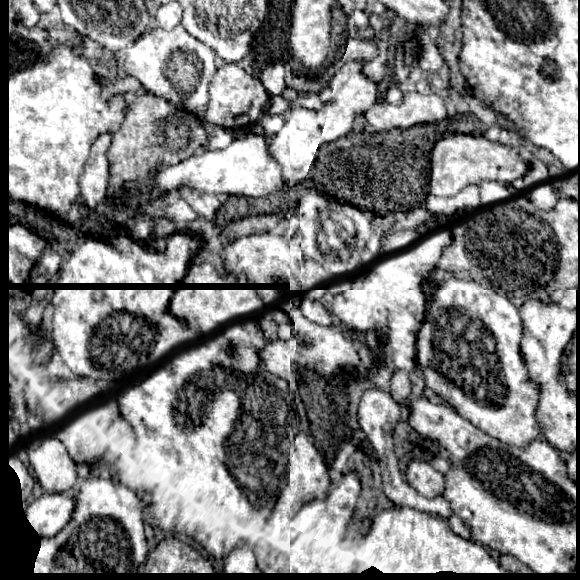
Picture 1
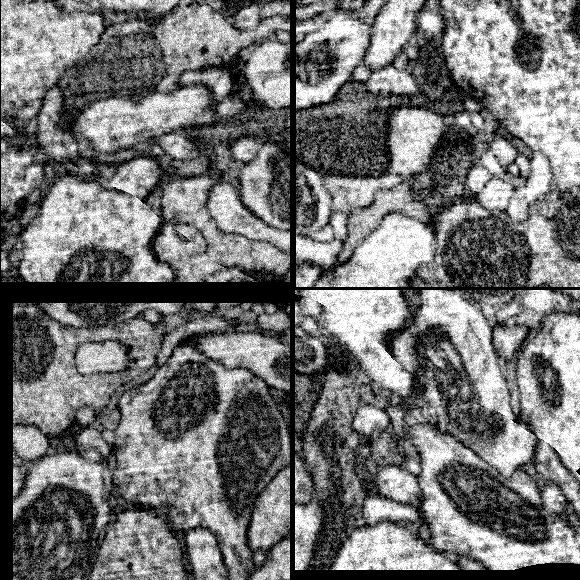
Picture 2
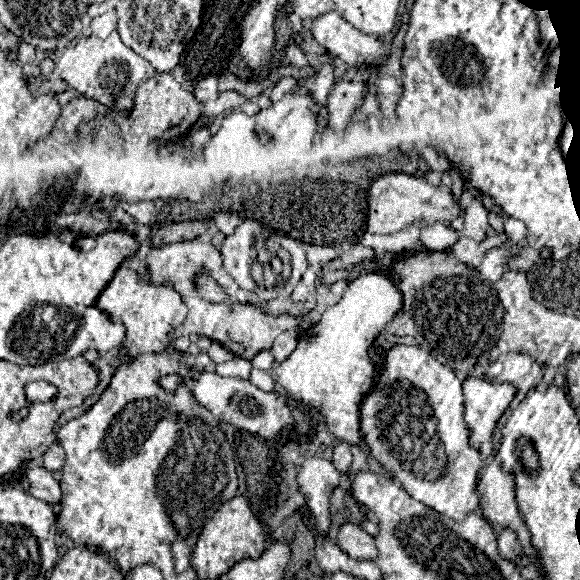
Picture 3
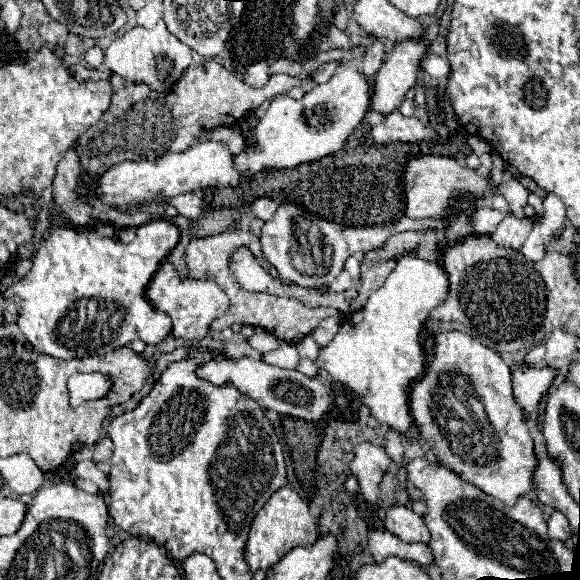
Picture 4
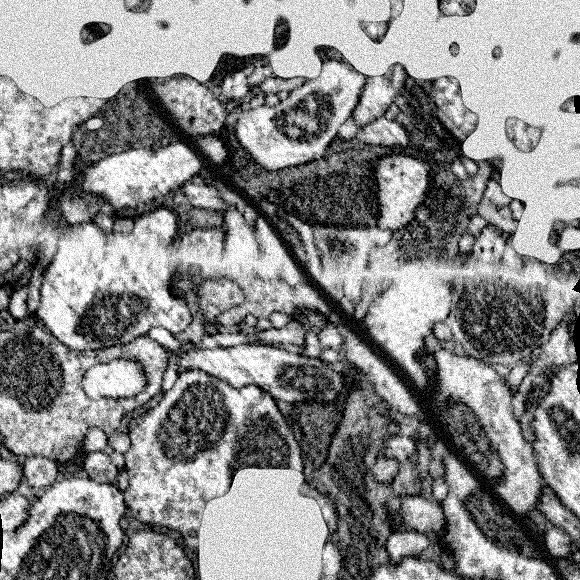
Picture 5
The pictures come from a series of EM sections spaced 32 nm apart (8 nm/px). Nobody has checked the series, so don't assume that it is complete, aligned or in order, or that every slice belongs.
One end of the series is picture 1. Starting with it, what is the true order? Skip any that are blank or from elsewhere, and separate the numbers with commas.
1, 3, 4, 2, 5

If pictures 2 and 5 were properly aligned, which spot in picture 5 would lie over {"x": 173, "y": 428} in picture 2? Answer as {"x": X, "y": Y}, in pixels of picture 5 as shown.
{"x": 182, "y": 449}

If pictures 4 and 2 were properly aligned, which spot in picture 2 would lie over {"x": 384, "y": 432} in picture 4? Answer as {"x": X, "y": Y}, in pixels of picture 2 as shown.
{"x": 383, "y": 393}

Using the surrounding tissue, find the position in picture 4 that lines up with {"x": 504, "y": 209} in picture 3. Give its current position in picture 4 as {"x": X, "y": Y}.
{"x": 544, "y": 189}

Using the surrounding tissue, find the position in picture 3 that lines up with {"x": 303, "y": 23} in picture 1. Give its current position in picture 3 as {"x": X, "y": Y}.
{"x": 249, "y": 33}

